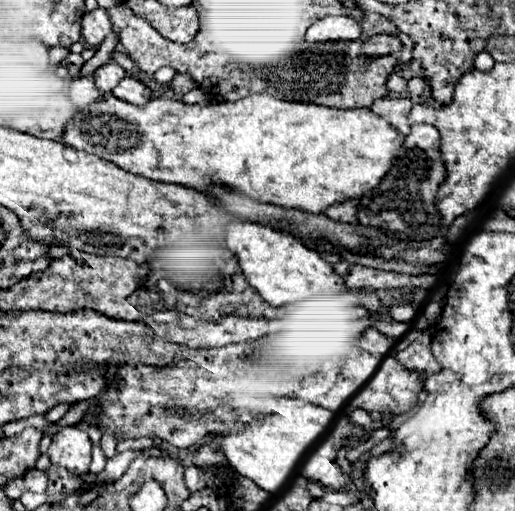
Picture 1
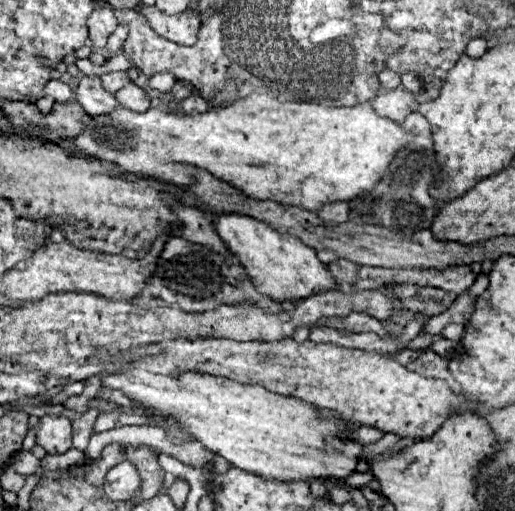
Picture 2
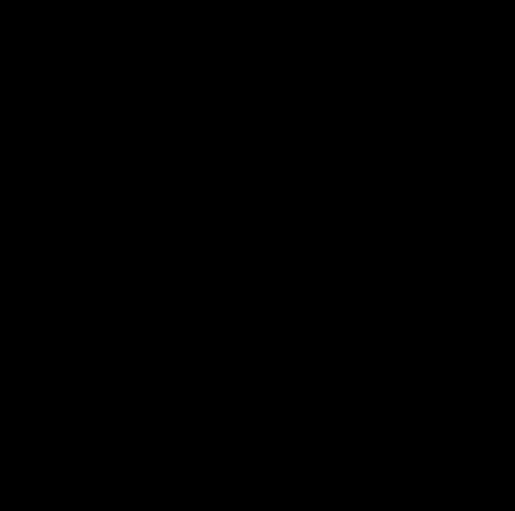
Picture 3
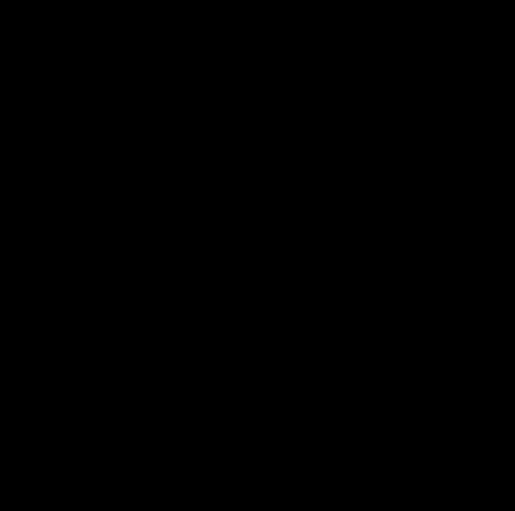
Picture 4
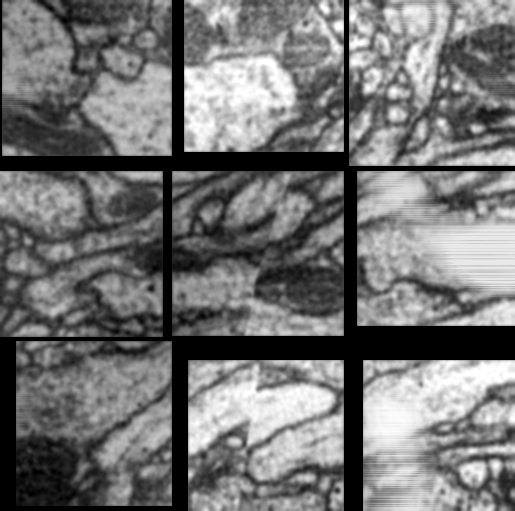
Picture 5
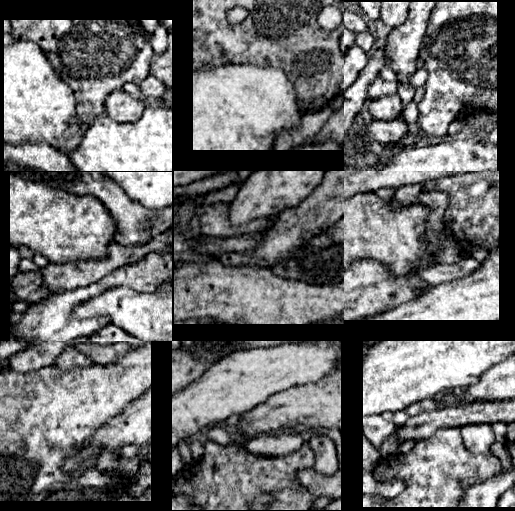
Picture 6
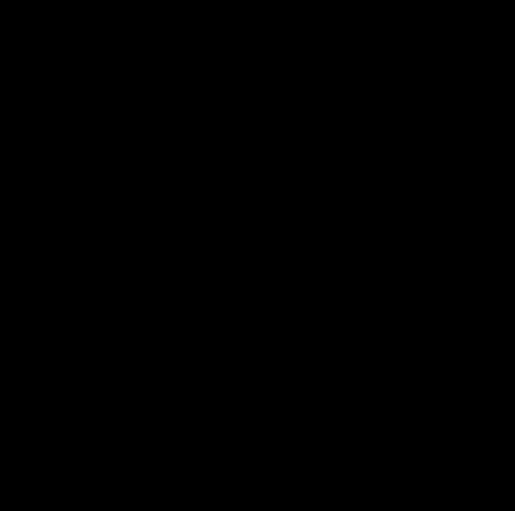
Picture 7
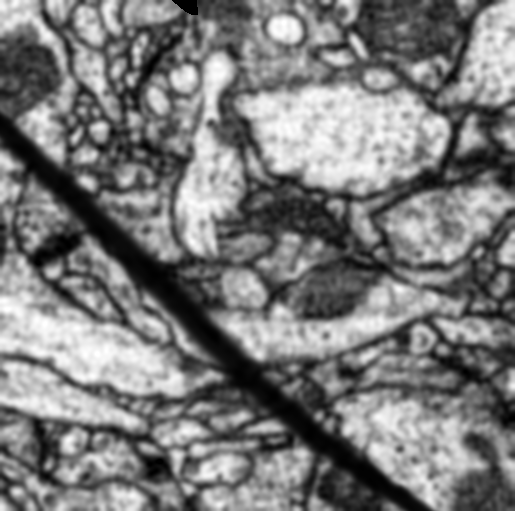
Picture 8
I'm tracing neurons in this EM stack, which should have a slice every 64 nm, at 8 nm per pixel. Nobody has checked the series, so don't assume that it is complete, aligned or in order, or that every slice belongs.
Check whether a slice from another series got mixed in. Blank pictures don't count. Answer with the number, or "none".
none

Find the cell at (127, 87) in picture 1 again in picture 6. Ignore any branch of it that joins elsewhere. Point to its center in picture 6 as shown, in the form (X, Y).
(389, 107)

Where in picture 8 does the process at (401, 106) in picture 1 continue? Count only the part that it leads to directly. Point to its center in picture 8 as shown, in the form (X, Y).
(381, 79)

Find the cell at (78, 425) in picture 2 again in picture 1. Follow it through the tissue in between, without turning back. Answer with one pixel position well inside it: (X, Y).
(99, 461)

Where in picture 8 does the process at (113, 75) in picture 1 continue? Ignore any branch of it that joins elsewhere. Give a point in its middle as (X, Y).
(100, 131)

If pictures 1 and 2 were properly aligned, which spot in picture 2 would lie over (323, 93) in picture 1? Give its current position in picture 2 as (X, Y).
(324, 95)

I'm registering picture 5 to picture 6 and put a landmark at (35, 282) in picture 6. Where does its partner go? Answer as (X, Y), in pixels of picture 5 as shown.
(19, 261)

